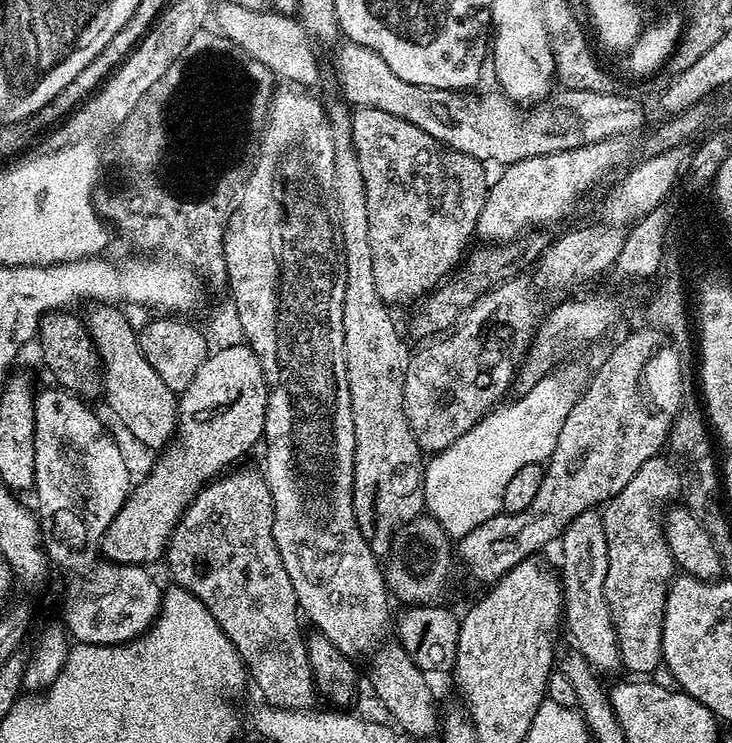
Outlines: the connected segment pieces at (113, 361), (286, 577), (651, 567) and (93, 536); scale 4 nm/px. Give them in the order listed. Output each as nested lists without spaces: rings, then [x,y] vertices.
[[[99,305],[94,309],[89,316],[86,316],[86,325],[88,332],[91,334],[92,341],[96,347],[96,353],[100,355],[100,366],[102,369],[102,396],[103,399],[108,399],[108,404],[112,407],[112,412],[114,415],[120,419],[120,424],[137,440],[140,444],[145,444],[148,448],[156,448],[155,450],[160,450],[167,445],[168,441],[173,439],[176,434],[176,413],[178,411],[178,396],[177,393],[170,390],[170,386],[166,386],[166,382],[162,382],[162,378],[158,378],[158,370],[154,370],[154,366],[150,366],[150,362],[146,362],[146,358],[142,354],[140,349],[140,337],[138,335],[137,329],[133,328],[129,320],[126,318],[125,314],[122,312],[123,309],[116,307],[115,305]]]
[[[237,467],[237,472],[229,471],[219,478],[211,481],[207,486],[201,488],[200,493],[192,499],[188,509],[184,511],[180,521],[176,523],[176,528],[172,532],[172,537],[168,540],[166,549],[166,561],[168,560],[168,572],[177,580],[179,587],[185,592],[192,592],[196,599],[204,603],[210,610],[213,621],[219,626],[221,632],[226,634],[226,638],[236,647],[236,654],[241,656],[245,662],[249,673],[256,672],[256,684],[260,687],[260,692],[267,703],[273,704],[276,708],[295,708],[297,710],[308,710],[313,707],[312,690],[314,691],[314,681],[311,664],[308,661],[306,636],[300,633],[301,613],[298,611],[294,586],[290,582],[290,574],[286,572],[286,566],[282,564],[282,554],[278,554],[278,546],[274,542],[274,510],[272,509],[273,491],[268,486],[267,479],[263,475],[259,476],[252,468]]]
[[[664,458],[642,462],[642,470],[630,478],[628,485],[603,505],[604,533],[606,534],[606,602],[610,606],[610,614],[614,622],[614,630],[620,647],[620,663],[632,674],[652,674],[656,667],[661,667],[664,651],[662,650],[662,634],[664,633],[664,611],[668,588],[672,585],[678,569],[670,554],[670,546],[666,546],[666,538],[662,531],[662,508],[656,504],[667,505],[682,492],[682,480],[668,469]]]
[[[59,386],[51,387],[41,387],[35,393],[34,493],[40,499],[47,559],[60,568],[83,574],[97,563],[106,526],[128,500],[128,464],[115,438],[84,405],[87,403]]]

